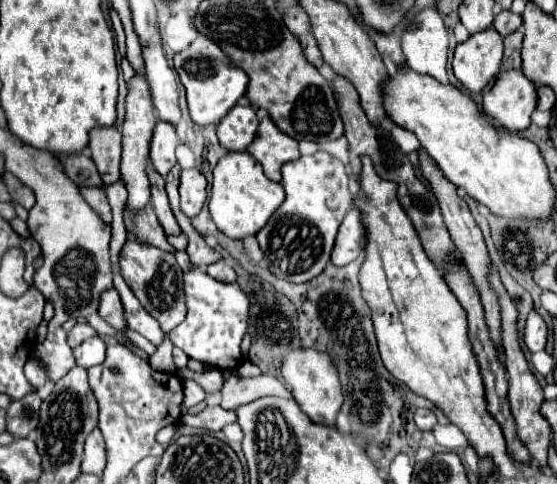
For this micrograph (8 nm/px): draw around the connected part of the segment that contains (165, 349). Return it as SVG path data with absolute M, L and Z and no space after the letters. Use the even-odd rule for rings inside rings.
M164 336L162 344L156 346L156 352L148 358L150 366L154 370L160 370L160 372L174 372L176 366L174 366L174 360L172 360L172 348L174 348L174 344L168 340L168 336Z

